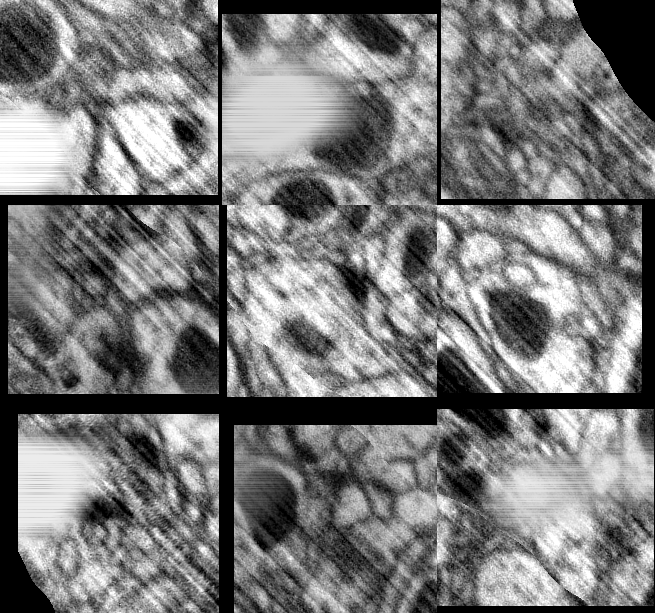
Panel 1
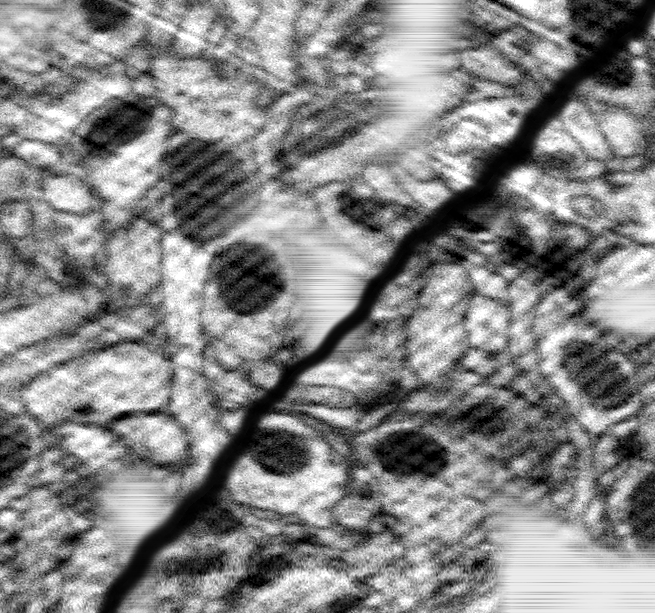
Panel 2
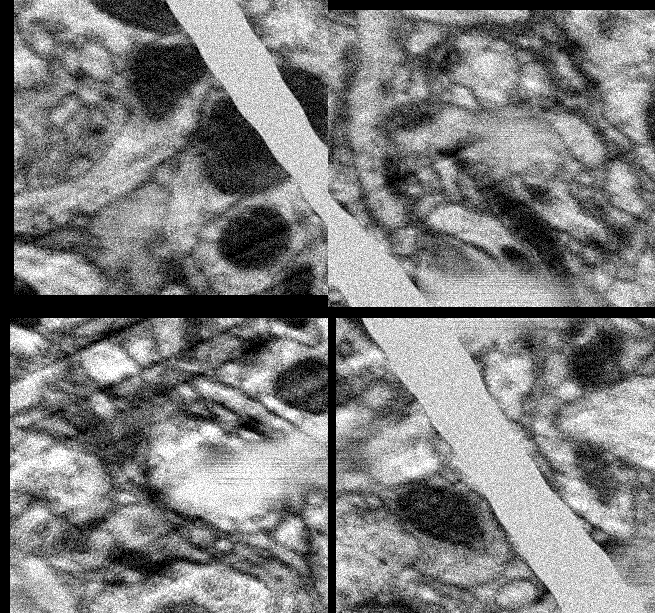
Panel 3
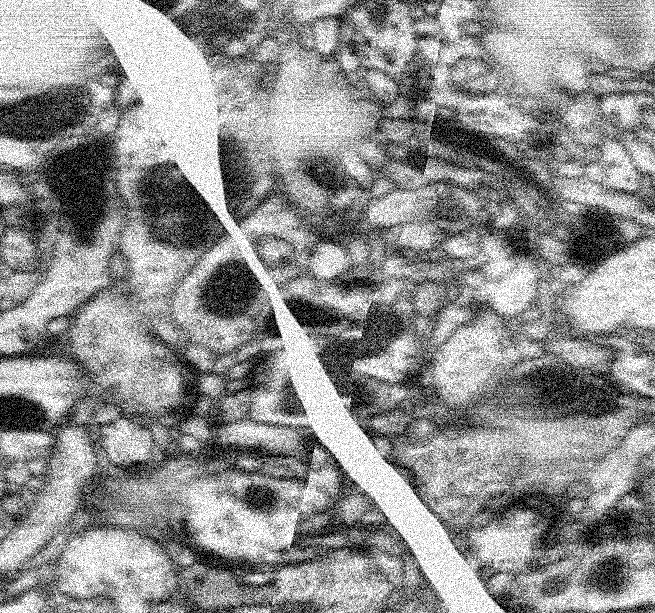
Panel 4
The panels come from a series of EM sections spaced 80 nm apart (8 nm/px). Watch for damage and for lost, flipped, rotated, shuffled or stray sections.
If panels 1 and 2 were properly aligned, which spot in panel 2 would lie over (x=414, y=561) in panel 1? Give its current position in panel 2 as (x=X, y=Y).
(x=534, y=362)

